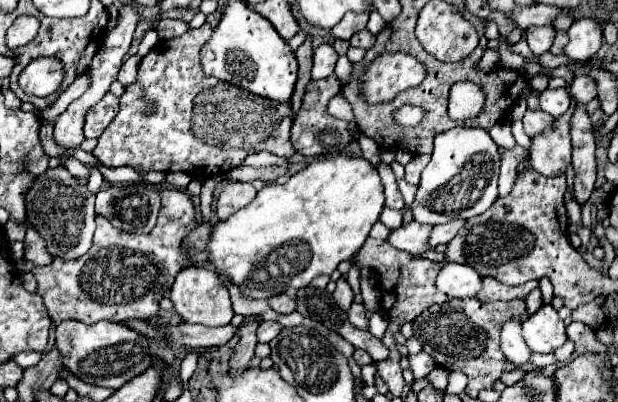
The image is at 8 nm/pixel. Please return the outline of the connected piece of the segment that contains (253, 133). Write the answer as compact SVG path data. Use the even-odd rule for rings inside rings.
M205 22L201 28L189 30L179 38L157 42L157 46L141 58L137 80L125 88L115 120L99 136L93 150L105 166L141 164L145 172L181 170L193 178L207 178L237 168L251 152L267 150L285 158L295 154L289 142L293 124L289 102L279 104L201 74L199 50L211 34L213 28ZM149 102L155 102L157 110L145 116L141 108L147 108Z

